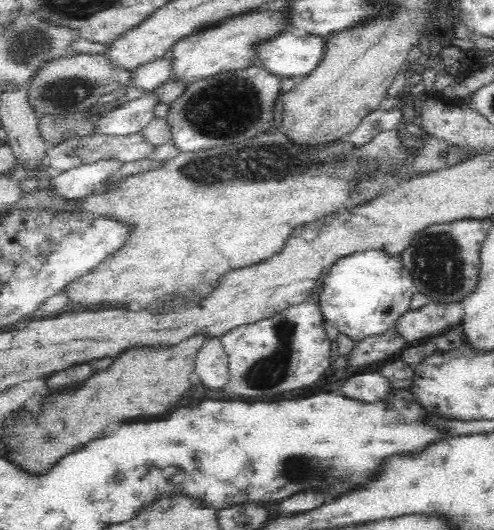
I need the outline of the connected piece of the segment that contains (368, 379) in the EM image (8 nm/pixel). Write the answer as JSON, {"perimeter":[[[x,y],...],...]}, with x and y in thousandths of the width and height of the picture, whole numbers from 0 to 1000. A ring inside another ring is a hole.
{"perimeter":[[[741,702],[715,708],[706,719],[698,719],[698,726],[690,730],[690,742],[711,753],[755,760],[759,755],[775,753],[791,730],[791,721],[773,706]]]}

